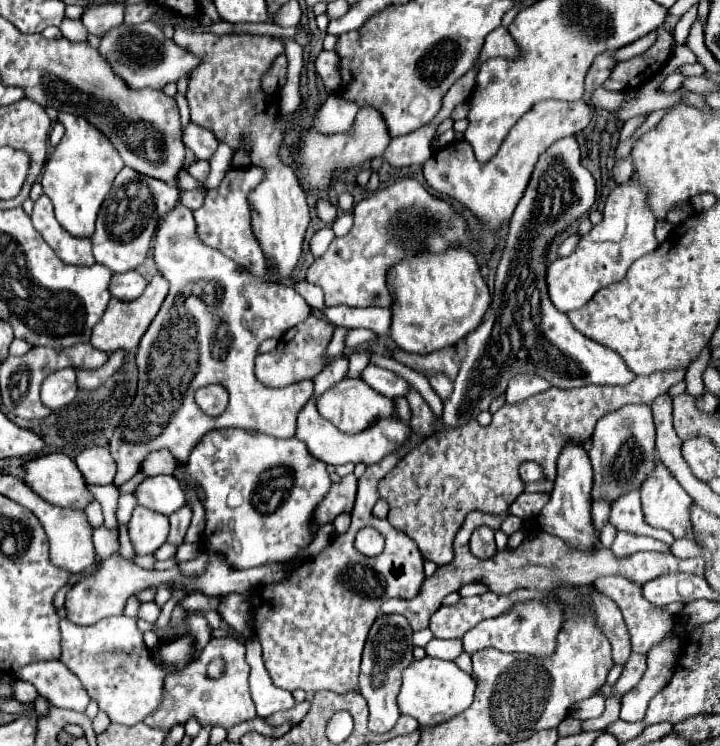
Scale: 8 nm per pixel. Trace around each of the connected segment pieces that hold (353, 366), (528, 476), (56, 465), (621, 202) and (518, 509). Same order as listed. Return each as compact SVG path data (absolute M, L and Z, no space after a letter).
M354 352L354 354L350 354L348 356L348 360L350 360L350 366L348 366L348 372L346 372L346 378L360 378L360 374L362 374L362 370L368 366L368 358L370 358L370 354L368 352Z
M524 462L524 466L520 466L520 478L524 482L536 482L536 480L544 480L544 474L540 466L536 466L536 462Z
M48 454L48 456L38 456L30 462L26 462L24 466L24 482L44 500L48 500L54 506L62 506L62 508L76 508L76 510L84 510L92 500L92 492L88 490L88 484L84 482L84 476L80 474L78 466L74 464L72 458L64 456L64 454Z
M630 178L618 184L606 198L604 218L600 224L592 226L576 246L576 250L566 258L556 258L546 268L546 284L552 304L560 312L570 312L584 306L600 288L610 286L626 276L628 268L644 254L658 248L654 238L657 219L650 212L646 193L638 178Z
M524 492L510 506L510 514L518 516L522 520L534 518L534 512L540 512L546 502L548 502L548 494L528 494L528 492Z

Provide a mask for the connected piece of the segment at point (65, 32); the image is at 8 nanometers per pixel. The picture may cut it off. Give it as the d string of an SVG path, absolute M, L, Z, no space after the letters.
M64 18L60 24L62 36L72 40L72 42L86 42L86 28L82 26L80 20L72 20L72 18Z

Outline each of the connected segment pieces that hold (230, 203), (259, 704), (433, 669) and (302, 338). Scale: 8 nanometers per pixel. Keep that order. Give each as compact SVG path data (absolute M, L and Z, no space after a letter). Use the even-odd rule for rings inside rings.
M250 166L250 168L230 168L226 172L226 176L222 178L220 186L212 188L206 194L204 204L198 210L194 210L194 220L196 220L198 238L206 246L212 246L212 248L220 250L222 254L232 258L236 264L244 266L248 272L252 272L256 276L266 276L262 250L252 236L250 206L248 206L248 200L246 200L248 192L256 186L256 182L260 182L260 178L262 178L262 170L256 170L254 166Z
M250 638L246 642L246 662L250 664L250 694L256 704L256 714L260 718L272 716L274 712L288 710L296 704L294 696L288 690L280 690L272 686L272 680L268 678L268 672L264 670L262 662L262 648L256 638Z
M424 656L422 660L414 660L404 670L402 688L398 694L398 708L402 714L416 718L422 728L434 726L464 712L474 700L474 686L476 684L472 676L460 670L454 662Z
M310 314L304 322L290 328L280 338L276 350L256 356L256 378L268 388L284 388L300 380L314 380L314 376L320 374L334 360L326 356L326 348L332 340L332 332L334 332L334 326L330 322Z

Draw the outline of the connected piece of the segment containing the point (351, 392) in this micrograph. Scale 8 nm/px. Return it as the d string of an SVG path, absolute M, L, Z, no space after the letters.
M342 380L342 382L338 382L332 390L328 390L328 394L322 394L322 396L320 396L318 410L320 410L320 414L322 414L326 420L330 420L330 422L332 422L340 432L344 432L344 434L364 432L364 430L370 428L374 422L396 416L394 400L378 394L378 392L372 390L364 380Z

